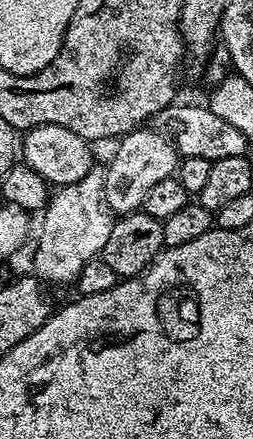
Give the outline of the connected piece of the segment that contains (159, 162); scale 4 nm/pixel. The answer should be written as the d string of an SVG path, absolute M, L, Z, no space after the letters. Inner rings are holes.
M143 125L121 136L118 148L111 157L106 176L106 205L115 216L129 215L131 211L141 208L144 197L152 185L171 178L177 172L180 156L178 150L163 135Z

